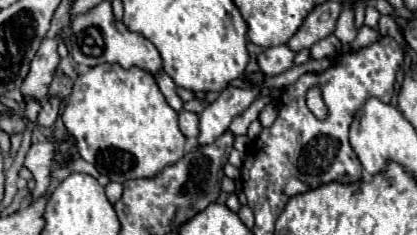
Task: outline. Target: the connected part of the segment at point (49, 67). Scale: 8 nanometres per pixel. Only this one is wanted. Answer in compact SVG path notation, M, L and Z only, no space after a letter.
M45 38L31 62L31 70L25 78L25 82L21 84L21 94L25 100L37 100L41 102L47 96L49 84L53 80L55 68L59 64L59 56L57 56L57 44L61 40L59 38Z

